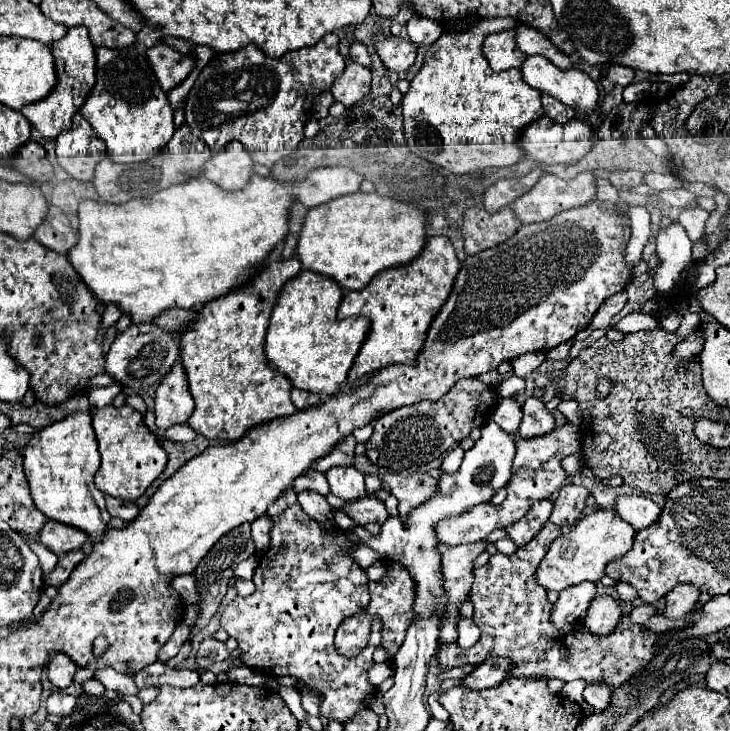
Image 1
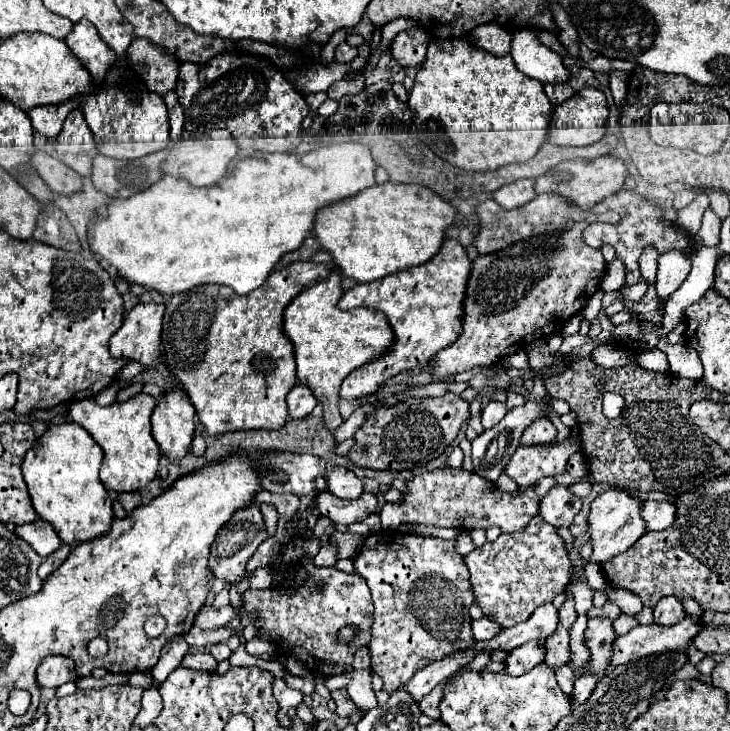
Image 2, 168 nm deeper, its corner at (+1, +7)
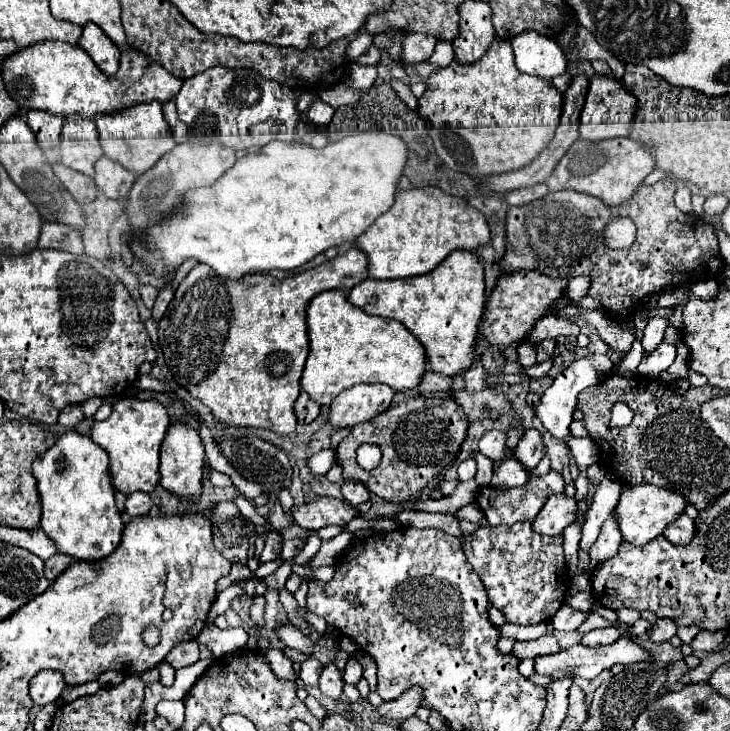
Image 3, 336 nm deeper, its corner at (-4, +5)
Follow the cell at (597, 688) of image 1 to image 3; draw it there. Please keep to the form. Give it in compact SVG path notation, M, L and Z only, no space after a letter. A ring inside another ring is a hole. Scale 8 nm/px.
M613 626L609 628L599 628L599 630L591 630L589 634L585 634L581 638L581 644L583 646L589 646L589 648L595 648L595 646L607 646L607 644L613 644L617 638L621 638L621 632Z

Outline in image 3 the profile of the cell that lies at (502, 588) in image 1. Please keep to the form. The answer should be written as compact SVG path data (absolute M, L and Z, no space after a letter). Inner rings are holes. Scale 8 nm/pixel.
M403 510L395 516L401 524L407 526L439 528L447 534L453 534L461 542L467 562L479 574L489 602L505 614L507 622L539 624L543 620L551 620L567 596L571 582L563 558L563 536L541 536L531 530L529 522L519 522L513 526L479 526L465 540L457 516L431 514L421 510Z

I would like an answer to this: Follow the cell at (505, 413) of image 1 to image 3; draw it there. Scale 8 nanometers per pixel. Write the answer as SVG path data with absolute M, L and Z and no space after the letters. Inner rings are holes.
M489 430L481 440L479 440L479 450L481 454L485 454L489 460L493 460L495 464L503 462L505 460L505 452L507 452L507 446L505 446L505 434L499 432L499 430Z

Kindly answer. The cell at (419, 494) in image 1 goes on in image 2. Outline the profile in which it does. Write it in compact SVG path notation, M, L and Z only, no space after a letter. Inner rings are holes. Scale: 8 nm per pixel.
M442 468L430 470L412 480L406 480L406 492L402 492L402 500L396 504L384 504L380 518L384 530L396 530L404 522L420 522L442 528L482 528L498 526L504 534L518 532L530 524L530 520L538 514L542 496L556 484L554 478L542 478L538 484L526 488L522 494L506 494L496 490L496 484L468 472L464 468Z

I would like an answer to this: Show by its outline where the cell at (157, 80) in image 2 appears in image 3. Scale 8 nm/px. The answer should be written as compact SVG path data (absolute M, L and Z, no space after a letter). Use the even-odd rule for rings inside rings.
M45 40L19 50L3 62L1 74L9 96L21 106L21 110L45 110L55 116L79 114L81 118L95 118L101 112L119 112L153 100L167 102L175 98L183 84L183 80L169 74L159 62L153 62L135 50L125 50L121 54L119 70L107 78L81 46L59 40Z

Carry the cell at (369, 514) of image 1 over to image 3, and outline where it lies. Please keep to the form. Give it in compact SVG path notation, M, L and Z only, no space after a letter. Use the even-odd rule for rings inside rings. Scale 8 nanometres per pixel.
M319 496L301 506L293 506L291 516L305 530L319 530L327 524L347 526L347 522L359 516L359 512L351 508L345 500L333 500L333 498Z

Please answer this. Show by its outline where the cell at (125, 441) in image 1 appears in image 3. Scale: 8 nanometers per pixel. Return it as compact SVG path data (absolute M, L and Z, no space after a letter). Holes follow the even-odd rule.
M119 398L113 404L111 416L103 422L93 424L91 438L109 454L115 490L123 494L155 490L155 486L159 484L159 448L169 424L171 418L163 404L159 404L157 400L137 398Z

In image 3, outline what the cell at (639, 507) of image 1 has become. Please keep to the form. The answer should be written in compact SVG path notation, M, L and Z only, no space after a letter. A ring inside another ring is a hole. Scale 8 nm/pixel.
M683 514L681 518L677 518L675 522L671 522L671 524L667 526L667 530L663 532L663 536L665 536L671 544L687 544L687 542L691 542L691 538L693 538L693 534L695 534L693 524L695 524L695 522L693 522L687 514Z

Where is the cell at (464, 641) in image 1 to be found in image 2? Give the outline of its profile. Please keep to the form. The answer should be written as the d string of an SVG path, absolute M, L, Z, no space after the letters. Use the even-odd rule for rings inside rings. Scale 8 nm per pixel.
M480 618L480 620L472 620L472 634L476 640L486 640L486 638L494 638L502 628L488 620L488 618Z

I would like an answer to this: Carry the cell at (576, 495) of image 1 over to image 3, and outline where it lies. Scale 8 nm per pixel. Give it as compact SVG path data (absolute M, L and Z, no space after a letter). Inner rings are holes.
M551 494L537 514L537 518L531 522L531 528L537 530L537 534L563 534L563 530L575 520L577 502L565 494Z

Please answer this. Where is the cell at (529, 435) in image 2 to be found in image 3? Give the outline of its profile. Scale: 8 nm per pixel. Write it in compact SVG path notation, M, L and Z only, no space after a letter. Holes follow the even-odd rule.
M535 428L525 430L513 450L513 456L515 456L515 460L521 462L523 468L527 468L531 472L539 464L539 460L545 456L545 446L543 446L541 434Z

